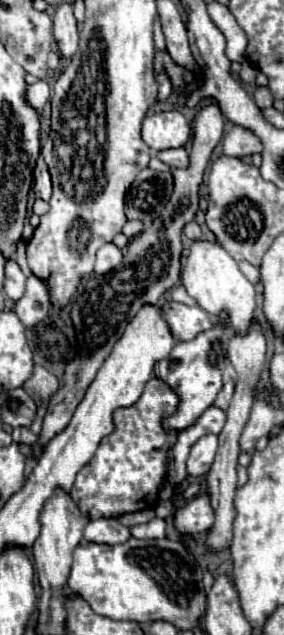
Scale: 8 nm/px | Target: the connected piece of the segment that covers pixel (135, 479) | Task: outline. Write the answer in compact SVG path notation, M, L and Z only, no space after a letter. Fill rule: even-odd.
M152 377L146 383L146 389L142 397L130 405L114 411L114 433L102 437L94 457L90 463L86 463L74 481L74 489L70 491L70 497L76 501L78 509L86 513L88 519L110 519L110 517L120 517L126 513L134 511L144 511L144 509L154 509L158 505L158 491L166 479L166 465L168 465L168 451L174 447L178 431L170 431L162 427L162 421L172 417L178 409L178 395L170 385L166 385L162 379Z

